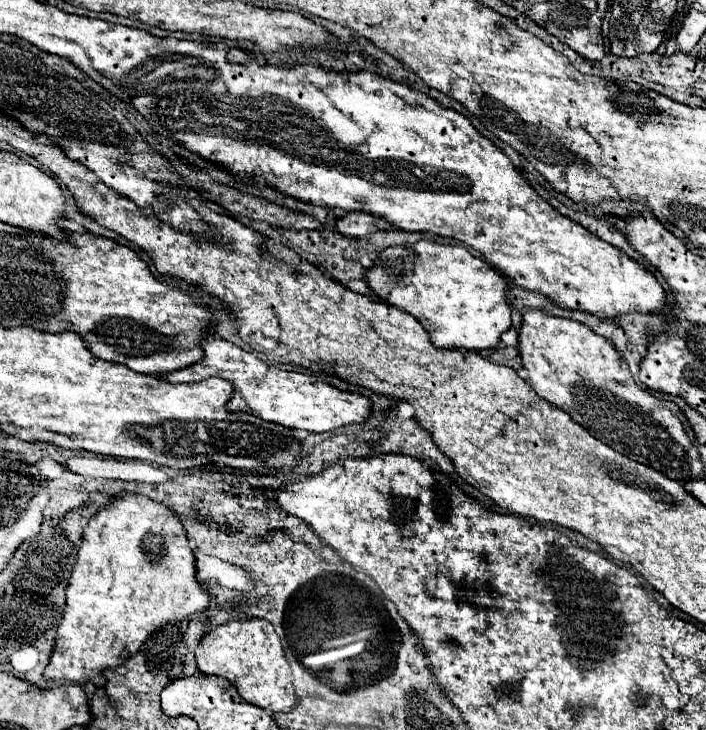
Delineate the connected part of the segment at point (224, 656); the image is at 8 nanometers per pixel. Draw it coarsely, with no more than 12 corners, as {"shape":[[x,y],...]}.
{"shape":[[237,619],[195,649],[201,673],[277,713],[295,705],[269,621]]}

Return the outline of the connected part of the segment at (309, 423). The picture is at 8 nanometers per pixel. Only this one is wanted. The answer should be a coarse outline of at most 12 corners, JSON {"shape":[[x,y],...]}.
{"shape":[[217,335],[161,377],[235,385],[231,411],[311,433],[365,423],[369,397],[267,365]]}

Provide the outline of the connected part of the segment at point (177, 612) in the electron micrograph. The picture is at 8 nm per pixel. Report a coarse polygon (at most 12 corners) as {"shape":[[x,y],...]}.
{"shape":[[179,517],[87,523],[45,679],[105,683],[209,605]]}

